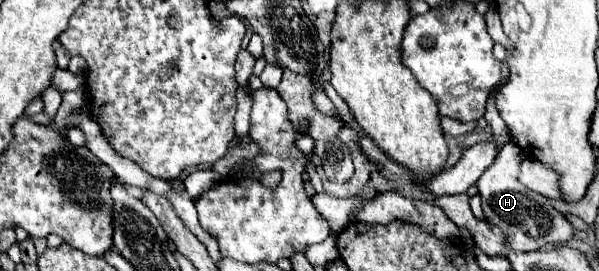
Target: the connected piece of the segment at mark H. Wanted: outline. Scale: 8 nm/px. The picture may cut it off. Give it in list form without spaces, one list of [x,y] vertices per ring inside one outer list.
[[[514,143],[504,145],[500,155],[496,157],[496,163],[492,163],[492,167],[488,167],[488,171],[484,171],[484,175],[478,179],[478,191],[482,195],[482,209],[486,221],[500,227],[506,245],[516,251],[536,251],[552,243],[572,239],[574,229],[568,219],[560,211],[556,211],[546,197],[526,189],[518,181],[522,163],[520,155],[522,151]]]

